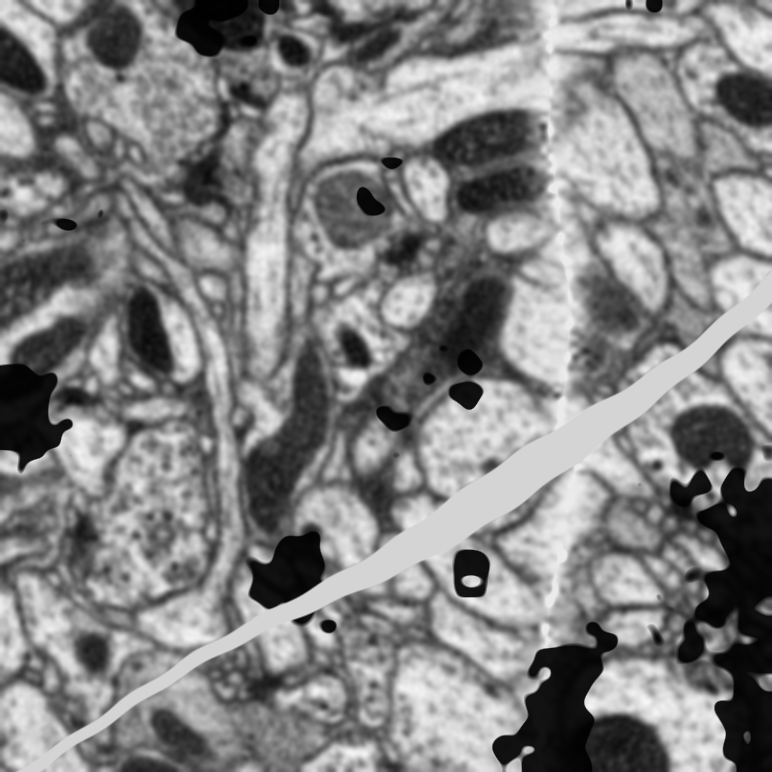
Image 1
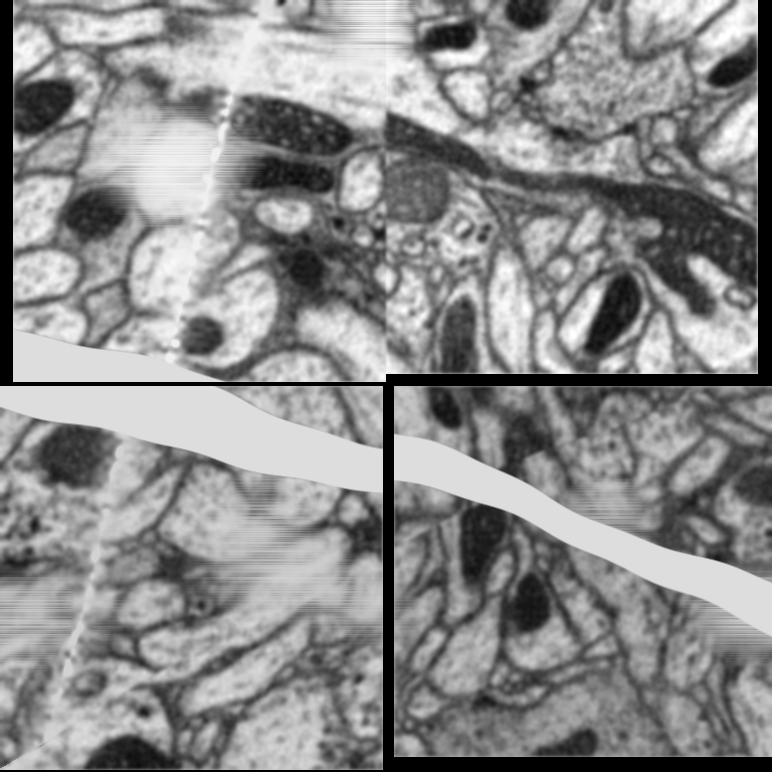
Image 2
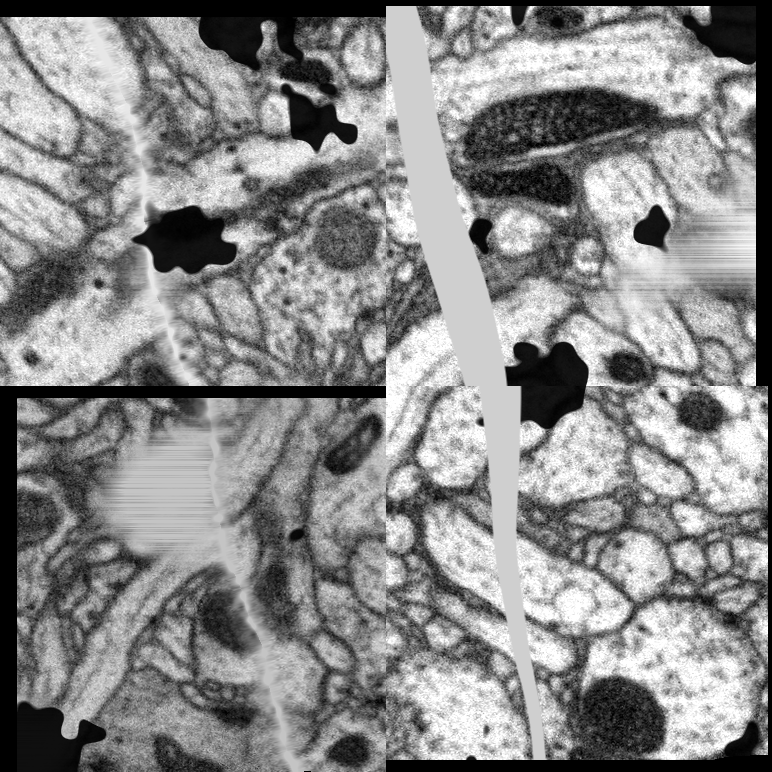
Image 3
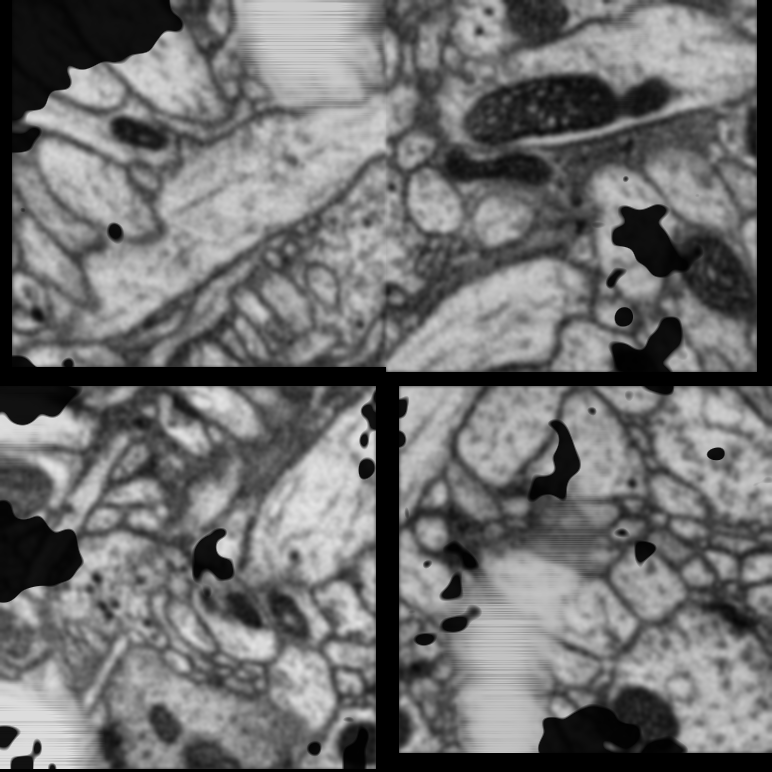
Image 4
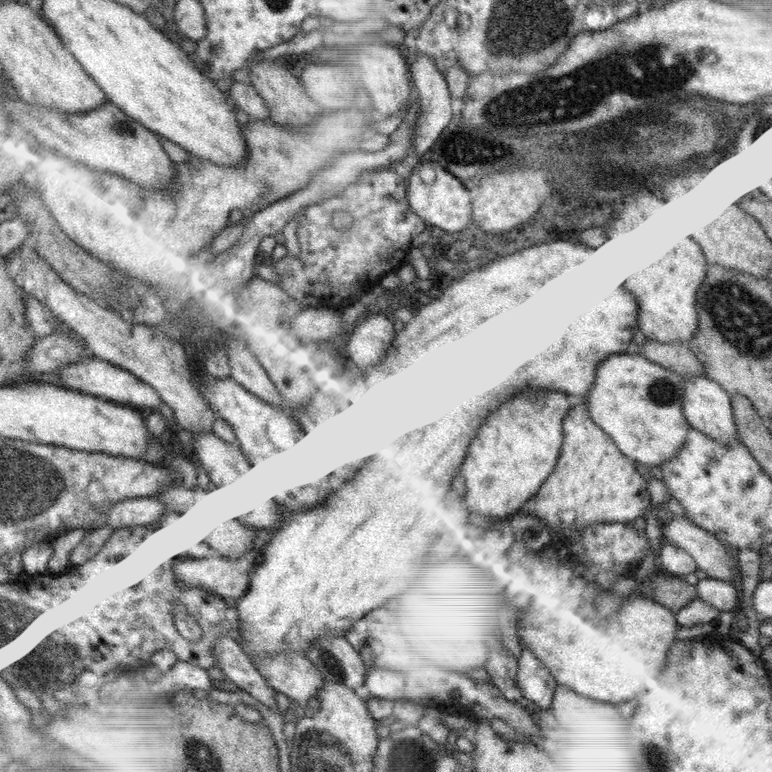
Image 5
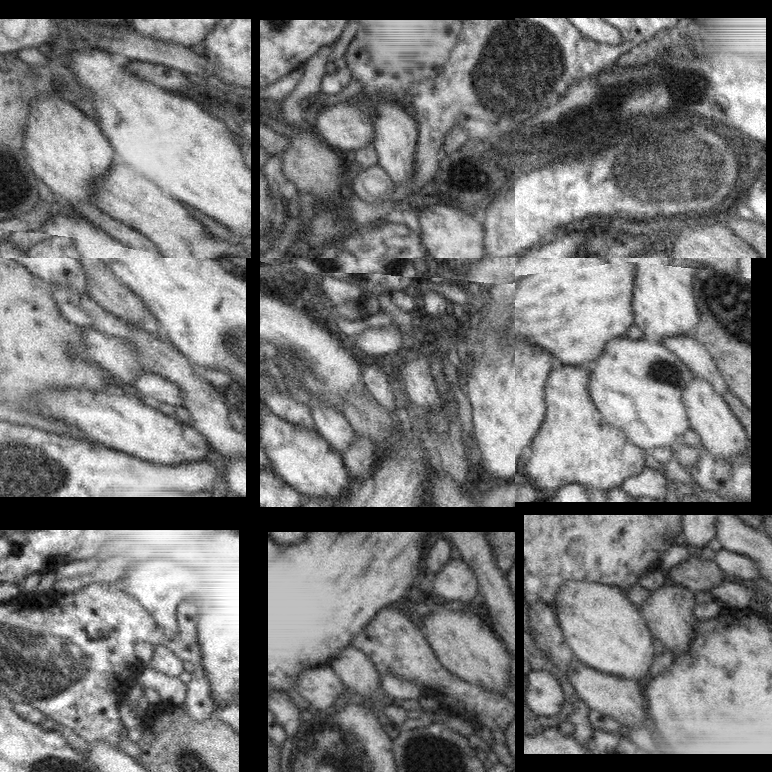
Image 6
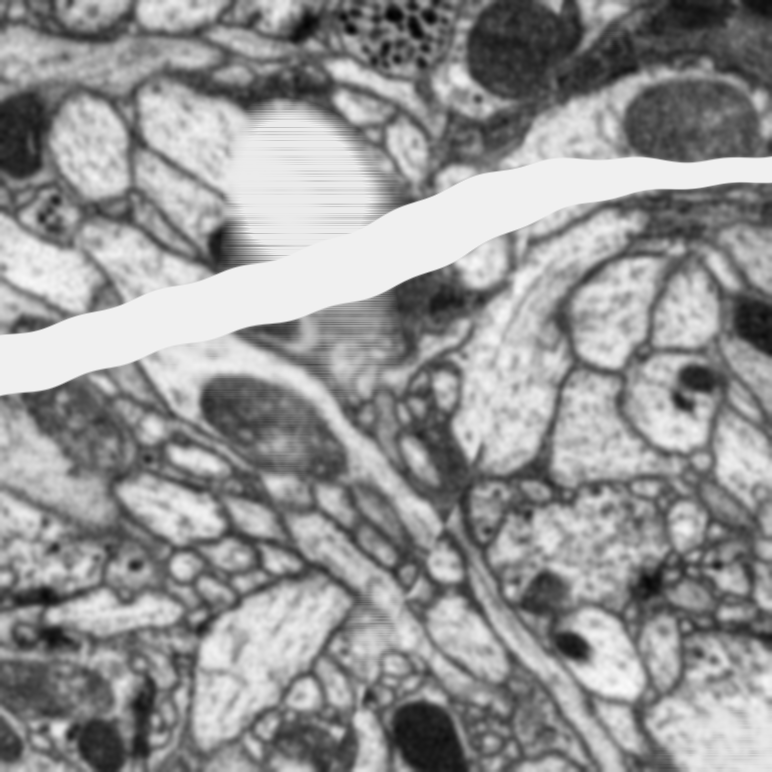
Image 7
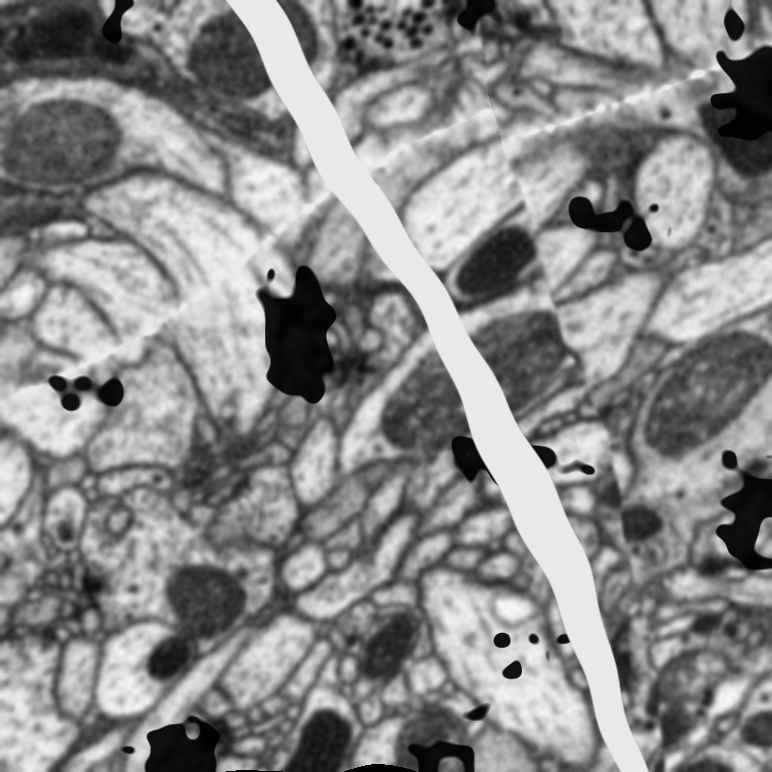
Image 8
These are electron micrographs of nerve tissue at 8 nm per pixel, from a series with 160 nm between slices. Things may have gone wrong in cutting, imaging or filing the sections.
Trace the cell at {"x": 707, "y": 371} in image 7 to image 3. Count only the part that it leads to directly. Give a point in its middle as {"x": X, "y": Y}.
{"x": 602, "y": 367}

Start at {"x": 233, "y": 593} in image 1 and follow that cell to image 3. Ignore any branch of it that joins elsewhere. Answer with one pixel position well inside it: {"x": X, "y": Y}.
{"x": 284, "y": 671}

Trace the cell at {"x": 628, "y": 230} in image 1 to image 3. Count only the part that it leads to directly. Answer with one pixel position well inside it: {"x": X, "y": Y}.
{"x": 650, "y": 322}

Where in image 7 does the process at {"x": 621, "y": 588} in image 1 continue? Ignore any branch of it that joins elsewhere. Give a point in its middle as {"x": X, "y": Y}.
{"x": 659, "y": 645}

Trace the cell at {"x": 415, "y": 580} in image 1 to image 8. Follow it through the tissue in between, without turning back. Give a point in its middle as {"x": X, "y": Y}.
{"x": 302, "y": 569}

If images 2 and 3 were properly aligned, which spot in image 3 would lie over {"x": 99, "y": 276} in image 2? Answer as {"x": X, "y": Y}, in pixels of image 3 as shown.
{"x": 705, "y": 312}

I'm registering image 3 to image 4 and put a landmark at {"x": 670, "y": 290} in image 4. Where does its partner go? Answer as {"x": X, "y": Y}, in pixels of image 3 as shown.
{"x": 680, "y": 298}

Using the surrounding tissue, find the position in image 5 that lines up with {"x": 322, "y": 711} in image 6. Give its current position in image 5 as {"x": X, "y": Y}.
{"x": 316, "y": 714}

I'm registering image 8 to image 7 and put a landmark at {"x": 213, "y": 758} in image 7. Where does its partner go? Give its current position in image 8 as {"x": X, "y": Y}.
{"x": 526, "y": 726}

